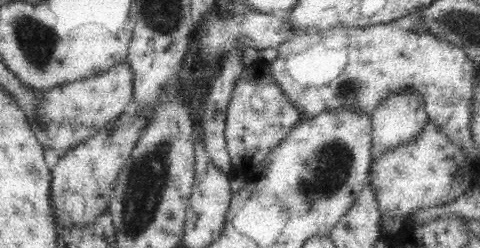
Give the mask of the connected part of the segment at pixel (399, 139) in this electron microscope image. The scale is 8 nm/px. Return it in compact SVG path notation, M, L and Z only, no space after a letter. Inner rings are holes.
M410 90L409 94L391 95L386 100L382 100L378 109L371 114L373 160L382 156L384 152L388 152L390 148L396 148L396 146L402 146L402 144L416 140L416 136L424 130L424 124L428 120L429 116L425 111L421 94Z

